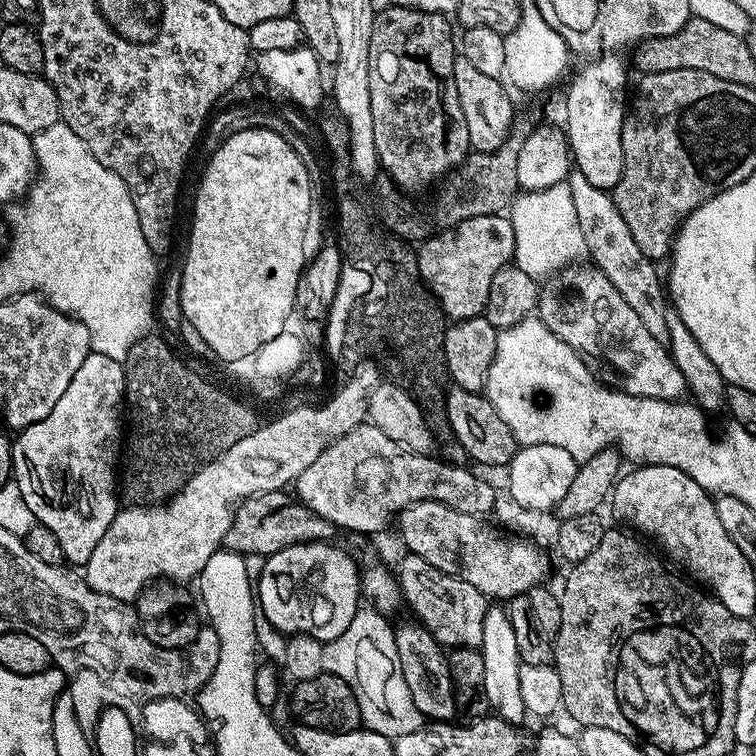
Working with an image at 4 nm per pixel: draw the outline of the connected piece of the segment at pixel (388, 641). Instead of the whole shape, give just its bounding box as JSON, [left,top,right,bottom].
[322,606,426,738]

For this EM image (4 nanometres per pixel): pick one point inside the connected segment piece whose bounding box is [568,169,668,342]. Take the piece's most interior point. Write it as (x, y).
(607, 241)

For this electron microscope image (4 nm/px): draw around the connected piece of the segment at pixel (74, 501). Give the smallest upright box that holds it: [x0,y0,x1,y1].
[11,351,125,565]

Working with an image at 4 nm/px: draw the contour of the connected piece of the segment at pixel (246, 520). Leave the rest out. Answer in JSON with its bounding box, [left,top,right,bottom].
[226,491,336,557]

